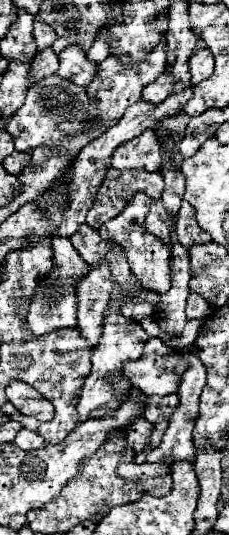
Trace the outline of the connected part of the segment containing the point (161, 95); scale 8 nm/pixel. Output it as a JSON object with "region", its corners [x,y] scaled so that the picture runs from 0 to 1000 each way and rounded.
{"region":[[[712,135],[677,153],[659,153],[651,161],[624,164],[616,187],[686,198],[686,194],[703,194],[738,176],[747,176],[747,142],[738,142],[729,135]]]}

